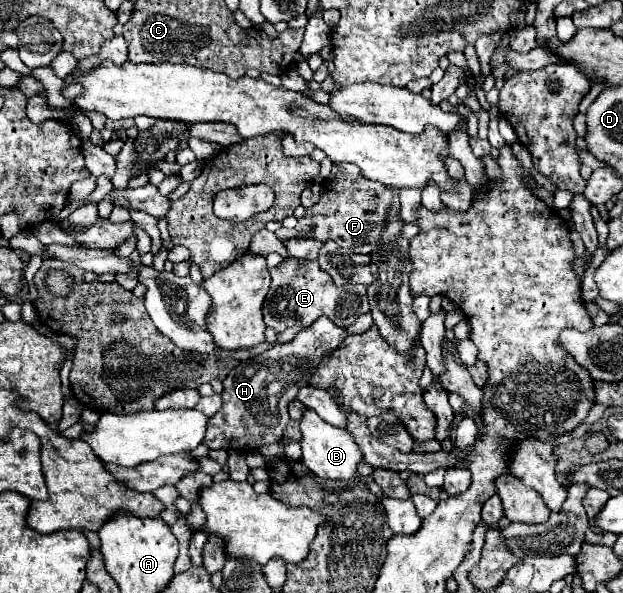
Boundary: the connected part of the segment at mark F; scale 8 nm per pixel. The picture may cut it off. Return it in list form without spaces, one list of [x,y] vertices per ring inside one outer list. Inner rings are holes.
[[[336,163],[332,169],[332,175],[322,185],[322,195],[318,205],[312,205],[306,209],[306,215],[298,221],[294,229],[278,229],[276,237],[284,243],[288,239],[298,237],[310,237],[318,241],[332,239],[340,247],[352,249],[356,253],[372,253],[376,247],[376,241],[380,239],[380,229],[386,213],[390,213],[394,189],[388,189],[386,185],[372,183],[366,177],[360,175],[360,167],[352,163]]]

